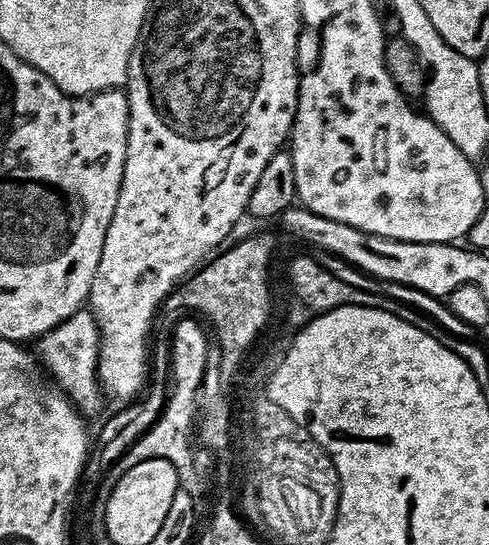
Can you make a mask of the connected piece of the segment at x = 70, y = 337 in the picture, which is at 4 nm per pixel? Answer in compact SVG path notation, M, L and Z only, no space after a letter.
M89 310L74 312L65 322L38 337L38 359L56 384L71 397L84 417L95 416L103 408L104 397L97 375L99 366L99 322Z

